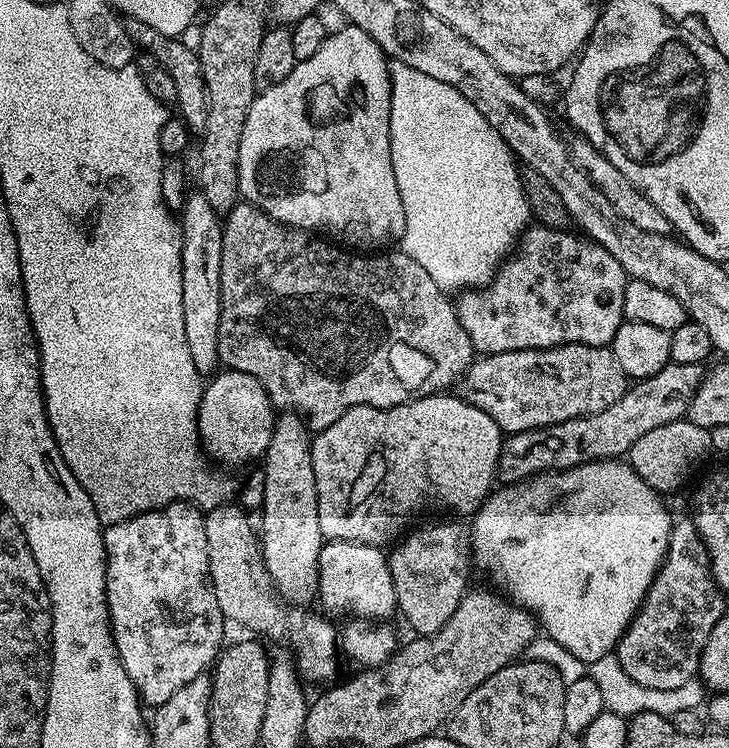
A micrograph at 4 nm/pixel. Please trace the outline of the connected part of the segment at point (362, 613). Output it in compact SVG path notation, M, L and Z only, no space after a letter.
M330 540L325 542L318 558L318 604L325 608L325 613L333 617L345 612L345 617L359 618L373 622L384 622L391 612L397 611L396 595L394 594L394 578L390 578L388 557L383 547L362 542L346 542L345 540Z

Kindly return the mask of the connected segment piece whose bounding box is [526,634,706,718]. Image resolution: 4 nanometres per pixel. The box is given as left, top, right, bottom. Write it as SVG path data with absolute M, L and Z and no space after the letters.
M546 634L537 635L536 639L528 643L526 656L529 660L546 662L554 666L558 674L562 674L565 685L582 678L587 672L594 682L598 682L598 690L602 690L605 709L625 718L637 716L642 712L653 712L671 718L680 710L699 709L706 700L706 689L699 679L686 682L686 686L678 686L674 690L654 690L654 686L642 686L641 683L634 682L634 678L626 674L622 662L618 662L615 654L598 658L586 668L584 661L570 654L570 650L558 646L558 642L554 642Z

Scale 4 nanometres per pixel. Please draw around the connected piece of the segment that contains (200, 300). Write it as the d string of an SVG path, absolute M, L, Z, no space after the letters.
M196 190L185 199L183 207L180 208L178 223L180 225L180 253L182 254L182 322L186 322L186 346L190 346L190 358L194 358L194 366L199 370L201 377L208 378L221 367L220 355L218 354L218 322L222 314L222 298L220 297L220 263L222 262L222 234L224 233L222 216L210 206L210 202L206 202L204 195Z

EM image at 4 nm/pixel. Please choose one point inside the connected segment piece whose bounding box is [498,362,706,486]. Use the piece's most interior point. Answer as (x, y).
(665, 397)

